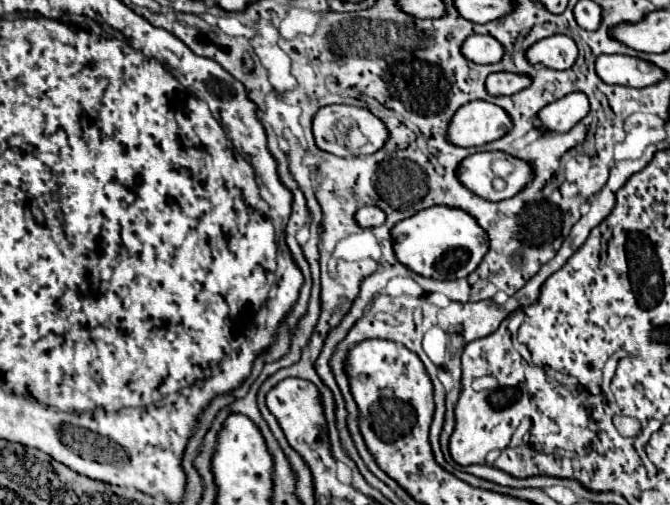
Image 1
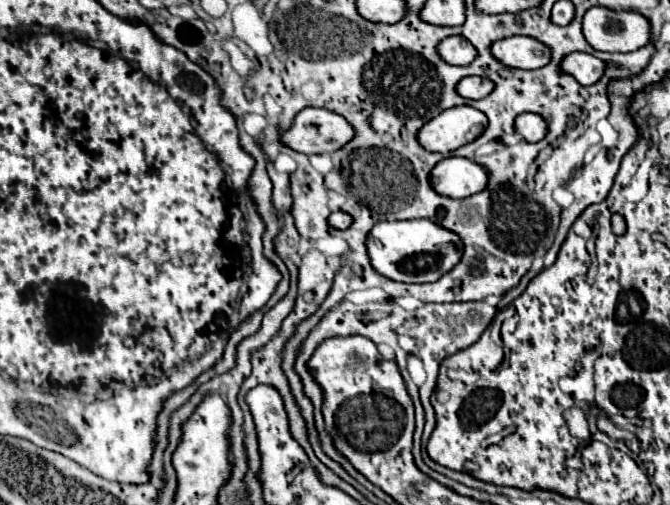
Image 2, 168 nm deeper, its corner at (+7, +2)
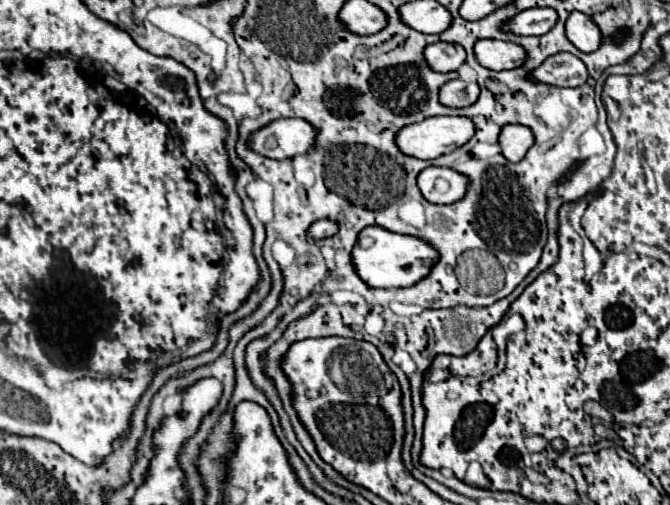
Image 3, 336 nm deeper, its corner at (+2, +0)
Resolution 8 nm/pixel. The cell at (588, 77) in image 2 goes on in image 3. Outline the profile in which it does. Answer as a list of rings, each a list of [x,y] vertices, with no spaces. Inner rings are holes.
[[[557,53],[531,71],[531,79],[557,87],[579,87],[587,81],[587,67],[571,53]]]

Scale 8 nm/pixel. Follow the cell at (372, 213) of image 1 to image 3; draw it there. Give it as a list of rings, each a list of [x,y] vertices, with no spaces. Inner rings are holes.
[[[321,219],[321,221],[315,221],[309,229],[307,229],[307,237],[311,239],[325,239],[325,237],[331,237],[337,233],[337,223],[329,221],[329,219]]]

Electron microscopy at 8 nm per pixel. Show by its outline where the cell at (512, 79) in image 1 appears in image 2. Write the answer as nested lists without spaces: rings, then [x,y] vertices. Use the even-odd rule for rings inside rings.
[[[472,75],[472,77],[464,77],[460,83],[458,83],[458,93],[466,99],[484,99],[486,95],[490,95],[494,91],[494,83],[488,79],[488,77],[478,77],[478,75]]]

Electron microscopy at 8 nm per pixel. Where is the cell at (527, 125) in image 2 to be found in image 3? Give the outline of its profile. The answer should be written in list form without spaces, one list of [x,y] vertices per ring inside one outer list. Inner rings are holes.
[[[505,125],[503,131],[499,133],[501,155],[511,163],[521,161],[531,145],[533,145],[533,133],[529,127]]]

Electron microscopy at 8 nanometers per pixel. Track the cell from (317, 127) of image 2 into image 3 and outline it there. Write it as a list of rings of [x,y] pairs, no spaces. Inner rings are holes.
[[[275,119],[249,135],[247,147],[269,159],[291,159],[315,143],[315,129],[303,119]]]

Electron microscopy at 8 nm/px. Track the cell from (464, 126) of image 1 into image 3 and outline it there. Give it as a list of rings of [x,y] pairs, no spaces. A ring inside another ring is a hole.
[[[427,117],[419,123],[399,129],[395,145],[403,155],[417,159],[435,159],[467,143],[475,133],[467,117]]]

